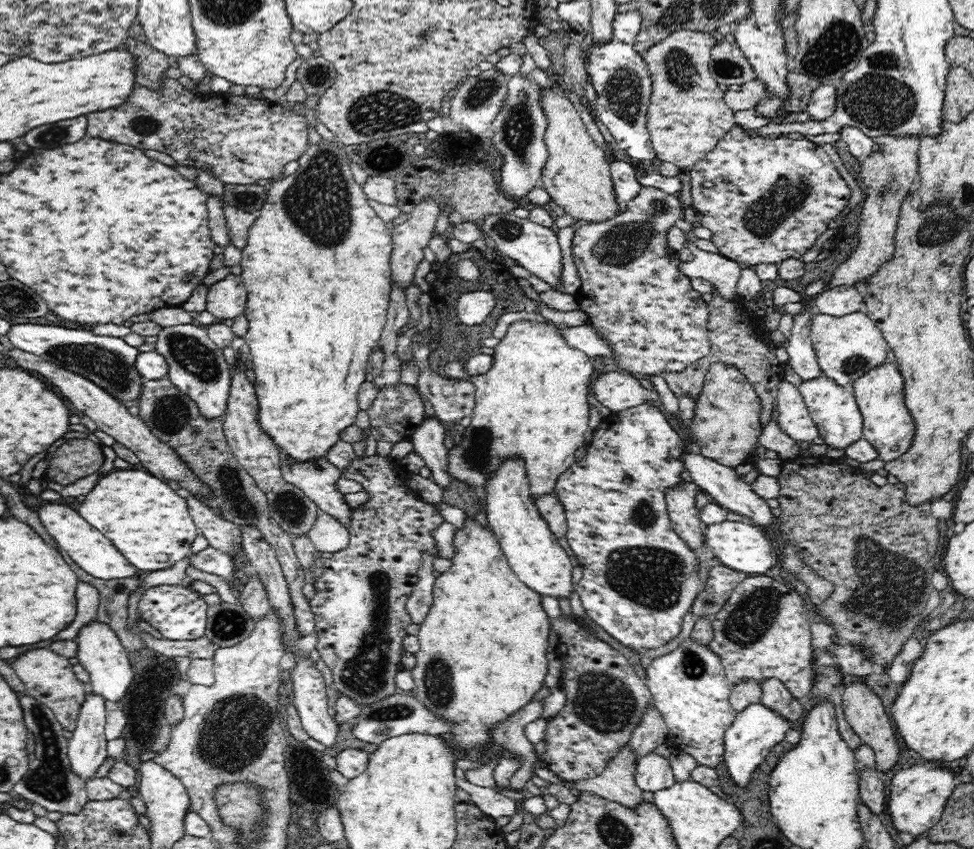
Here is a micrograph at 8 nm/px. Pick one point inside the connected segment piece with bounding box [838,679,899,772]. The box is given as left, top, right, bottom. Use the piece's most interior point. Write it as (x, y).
(864, 711)

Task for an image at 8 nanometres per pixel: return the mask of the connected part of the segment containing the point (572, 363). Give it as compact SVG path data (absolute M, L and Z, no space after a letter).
M523 319L515 321L508 326L505 336L500 339L500 342L494 347L494 350L493 363L488 369L488 372L478 376L470 375L469 381L472 382L472 385L475 387L474 415L472 416L472 423L469 428L460 430L463 436L462 444L459 446L455 445L452 450L449 450L449 466L447 471L454 480L461 480L470 486L481 486L481 488L485 489L487 478L498 468L500 460L504 460L504 458L508 458L508 456L520 456L520 458L524 458L526 462L526 473L528 473L528 481L530 481L529 489L535 502L540 495L554 492L558 477L566 469L570 468L570 466L573 466L575 463L574 453L585 444L584 433L589 430L590 406L593 403L591 386L596 373L592 365L591 357L580 349L570 347L568 341L564 339L564 331L562 331L560 327L554 326L554 324L548 324L548 322Z

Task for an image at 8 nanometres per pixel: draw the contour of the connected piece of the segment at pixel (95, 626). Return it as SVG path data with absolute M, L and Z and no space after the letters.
M95 618L80 628L76 641L79 664L86 669L90 677L88 691L101 696L106 701L118 702L128 692L128 687L134 678L134 670L130 665L129 653L120 643L114 630Z

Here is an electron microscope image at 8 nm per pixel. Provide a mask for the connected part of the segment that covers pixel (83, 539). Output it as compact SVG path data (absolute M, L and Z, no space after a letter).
M64 501L45 504L38 510L38 514L42 524L48 526L48 534L52 534L52 538L60 544L60 548L88 574L104 580L137 577L137 568L130 564L117 548L114 548L106 536L102 536L102 532L90 526L76 509L72 509Z

